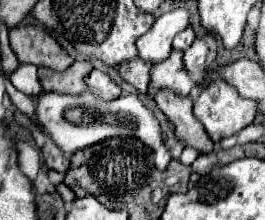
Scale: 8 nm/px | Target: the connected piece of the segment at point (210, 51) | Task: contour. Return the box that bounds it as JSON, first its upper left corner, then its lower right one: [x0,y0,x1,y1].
[183,34,217,78]

